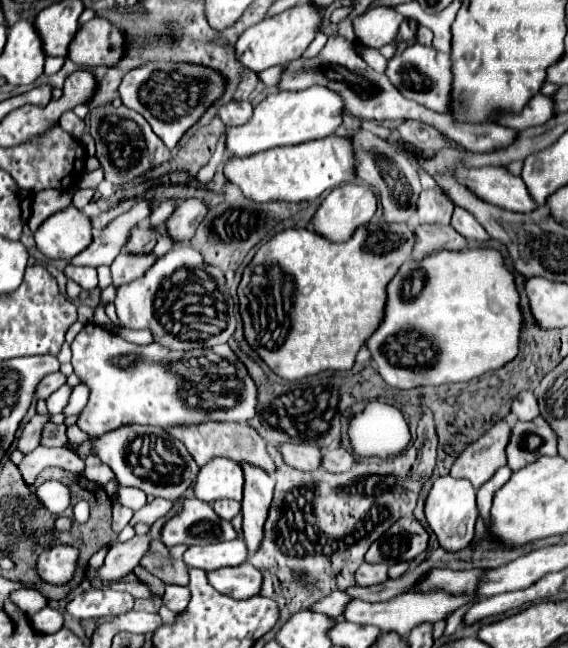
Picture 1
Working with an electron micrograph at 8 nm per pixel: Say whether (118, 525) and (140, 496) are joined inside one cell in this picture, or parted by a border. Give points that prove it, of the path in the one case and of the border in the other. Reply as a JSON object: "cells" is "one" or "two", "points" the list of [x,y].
{"cells":"two","points":[[112,502],[117,502],[118,504],[121,504],[121,506],[131,508],[131,510],[133,510],[134,512]]}

